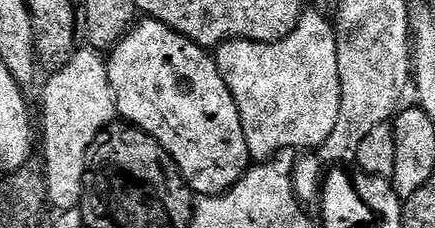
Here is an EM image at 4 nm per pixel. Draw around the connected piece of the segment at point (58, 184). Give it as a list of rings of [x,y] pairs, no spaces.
[[[81,48],[76,55],[55,71],[44,86],[44,166],[42,173],[49,194],[49,204],[57,211],[75,210],[84,198],[86,179],[90,174],[90,155],[96,139],[117,121],[116,97],[110,88],[107,61],[95,49]]]

